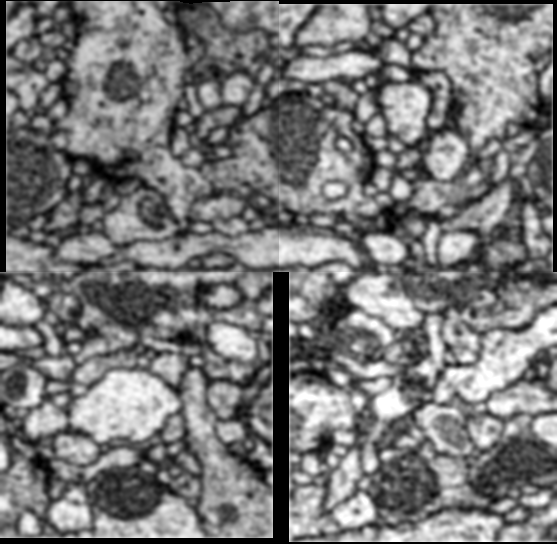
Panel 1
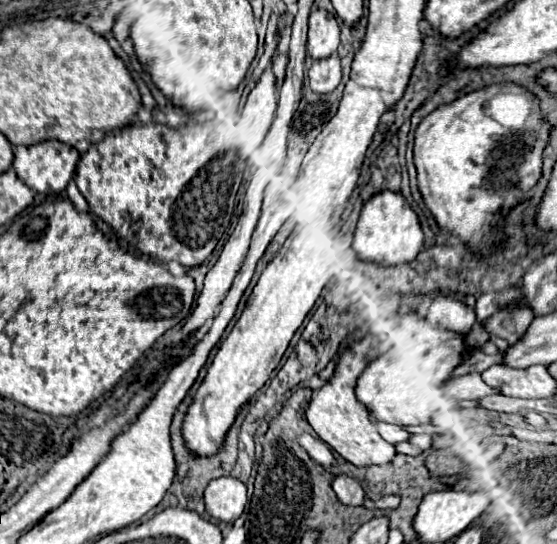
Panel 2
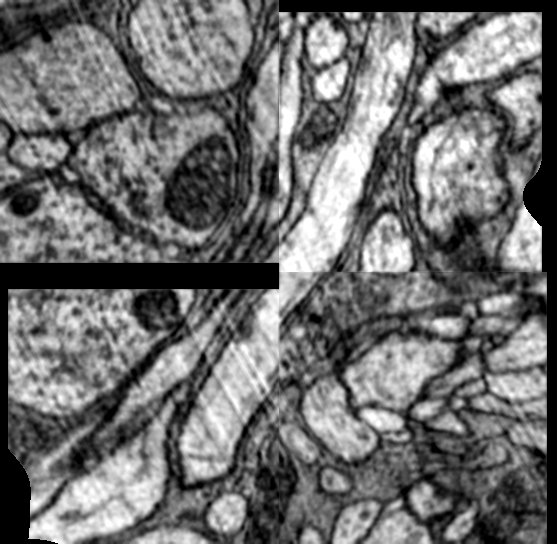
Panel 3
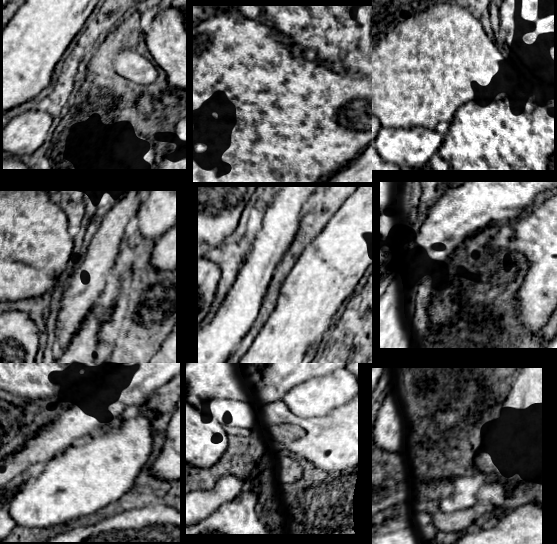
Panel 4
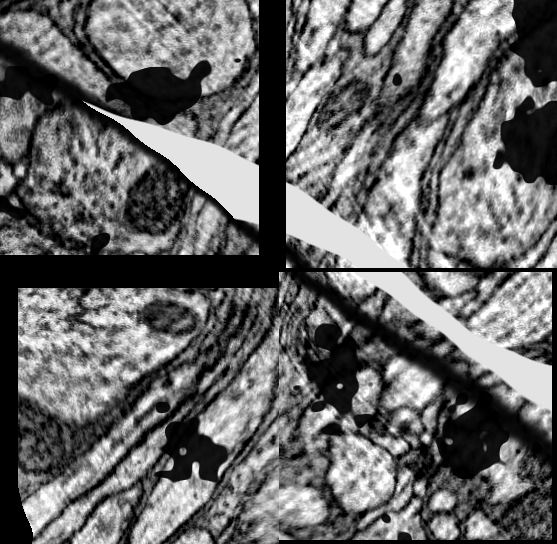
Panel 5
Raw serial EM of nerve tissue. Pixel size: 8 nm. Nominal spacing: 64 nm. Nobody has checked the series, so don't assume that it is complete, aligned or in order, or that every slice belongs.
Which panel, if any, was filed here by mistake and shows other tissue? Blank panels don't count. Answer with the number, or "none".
1

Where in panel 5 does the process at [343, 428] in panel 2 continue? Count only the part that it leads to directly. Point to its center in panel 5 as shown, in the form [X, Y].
[365, 476]

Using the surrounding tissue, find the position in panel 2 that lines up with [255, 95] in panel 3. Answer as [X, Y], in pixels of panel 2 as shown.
[253, 98]

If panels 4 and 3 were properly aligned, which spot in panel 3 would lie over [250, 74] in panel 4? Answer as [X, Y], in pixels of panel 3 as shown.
[64, 237]

